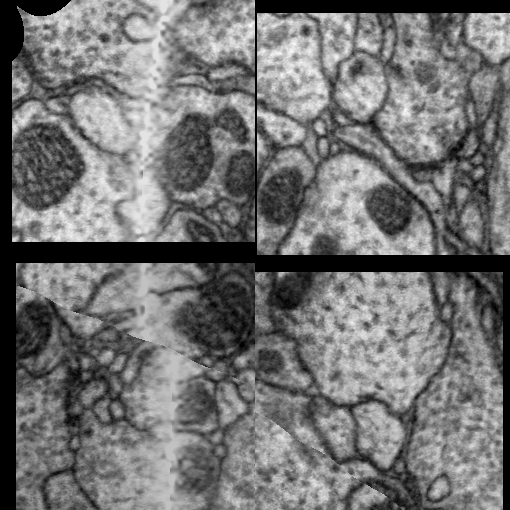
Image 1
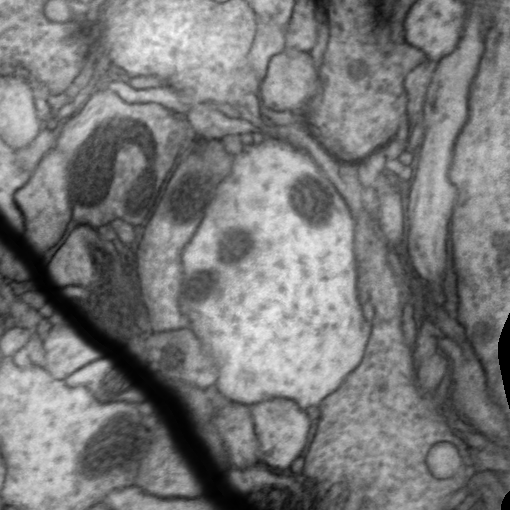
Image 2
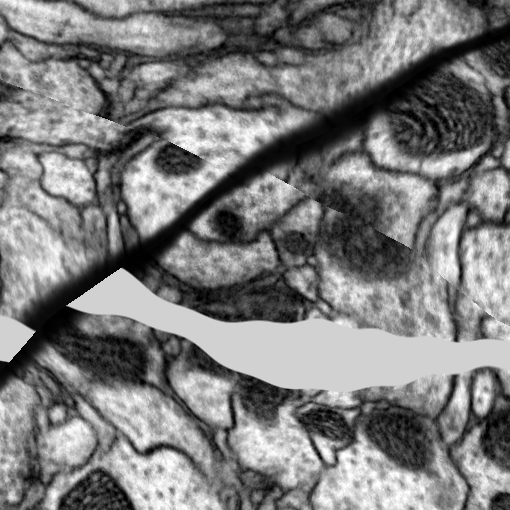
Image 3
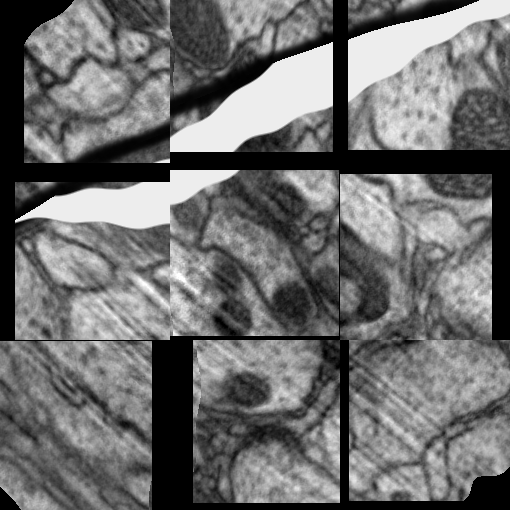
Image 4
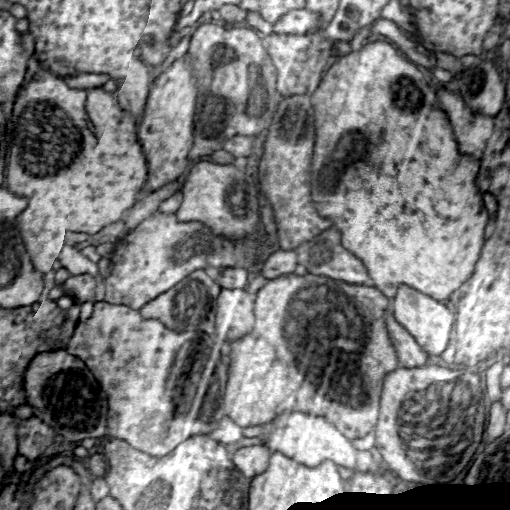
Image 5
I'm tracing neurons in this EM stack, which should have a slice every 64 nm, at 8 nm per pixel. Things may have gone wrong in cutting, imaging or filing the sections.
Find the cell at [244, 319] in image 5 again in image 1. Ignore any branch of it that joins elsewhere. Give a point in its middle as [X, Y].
[231, 406]

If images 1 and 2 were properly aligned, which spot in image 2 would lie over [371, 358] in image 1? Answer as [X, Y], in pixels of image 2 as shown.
[284, 353]

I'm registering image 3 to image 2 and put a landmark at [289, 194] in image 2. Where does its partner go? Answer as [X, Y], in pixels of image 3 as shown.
[175, 175]

